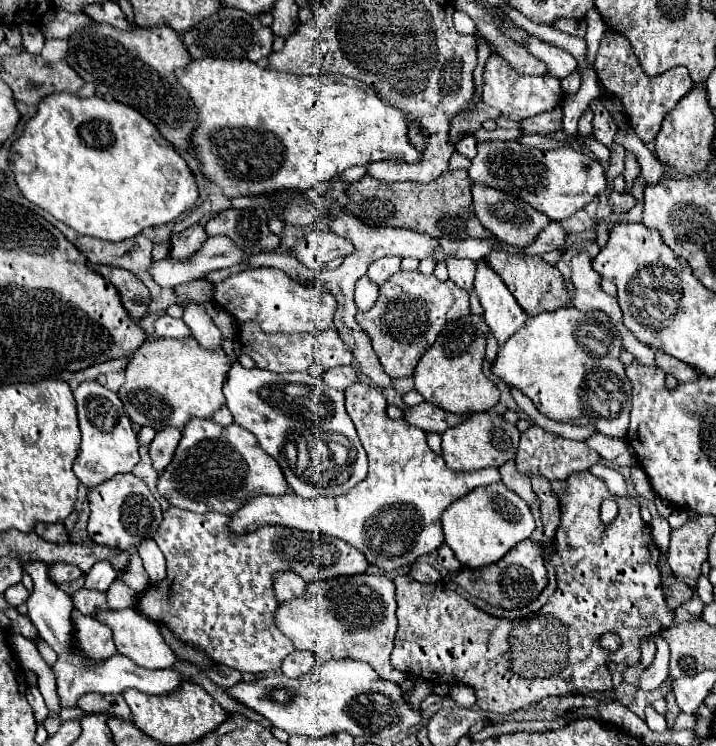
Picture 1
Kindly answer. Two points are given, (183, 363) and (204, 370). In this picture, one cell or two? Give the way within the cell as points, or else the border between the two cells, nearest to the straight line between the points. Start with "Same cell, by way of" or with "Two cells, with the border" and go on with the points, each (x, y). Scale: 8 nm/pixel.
Same cell, by way of (192, 368)

